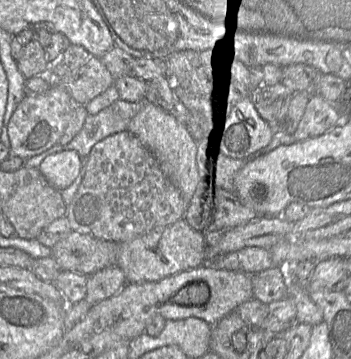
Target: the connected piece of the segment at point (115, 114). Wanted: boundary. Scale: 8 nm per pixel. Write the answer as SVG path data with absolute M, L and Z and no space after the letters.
M112 85L102 94L98 95L90 102L88 102L86 105L84 105L86 110L88 111L88 116L84 122L82 129L72 139L71 142L69 142L66 145L61 145L58 143L53 147L49 148L48 150L42 152L41 154L26 159L24 165L26 167L38 168L41 162L47 156L64 150L77 151L82 160L83 157L89 156L90 152L92 151L96 143L100 142L108 136L127 130L130 121L144 106L143 103L144 102L129 102L120 99L120 95L117 88L114 85Z

